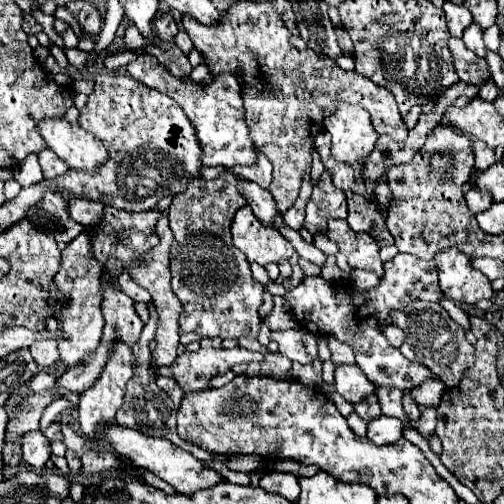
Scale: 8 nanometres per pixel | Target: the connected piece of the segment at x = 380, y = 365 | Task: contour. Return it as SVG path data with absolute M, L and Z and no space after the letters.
M399 254L385 264L385 276L381 278L381 284L366 292L353 291L347 286L341 288L331 286L321 276L305 278L297 288L285 294L285 300L289 302L293 318L297 320L299 328L315 336L335 336L337 340L347 342L353 348L357 364L361 366L363 374L375 386L399 388L409 392L421 386L427 378L435 378L435 374L429 368L425 368L419 362L407 360L383 336L383 328L391 324L389 314L393 310L403 310L413 300L425 300L425 302L441 300L441 288L433 260L425 262L409 254Z

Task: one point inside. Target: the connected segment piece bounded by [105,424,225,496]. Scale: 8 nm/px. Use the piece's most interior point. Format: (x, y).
(181, 469)

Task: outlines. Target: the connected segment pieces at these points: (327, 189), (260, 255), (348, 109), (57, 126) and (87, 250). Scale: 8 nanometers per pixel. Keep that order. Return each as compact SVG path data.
M323 172L313 188L310 200L307 202L307 218L305 226L309 226L311 234L325 232L327 222L331 218L339 218L345 214L347 200L343 190L335 188L331 182L331 174Z
M249 206L237 210L233 226L233 244L247 256L249 262L257 262L261 266L269 262L279 262L281 258L291 258L295 252L289 240L285 240L277 230L263 224Z
M341 102L331 116L323 118L325 130L331 134L331 154L345 164L359 164L373 150L379 134L373 130L365 108Z
M45 118L37 124L37 130L47 146L65 160L69 168L93 170L97 164L105 162L107 150L101 140L81 126L69 124L65 118Z
M85 230L73 242L67 244L67 248L63 250L61 268L53 282L55 296L51 296L51 300L55 306L55 318L67 336L59 340L61 362L65 364L65 368L77 366L81 356L89 354L89 350L95 350L97 342L101 342L101 332L103 332L103 314L101 314L103 278L109 276L111 272L93 256L91 234L93 234L91 230Z

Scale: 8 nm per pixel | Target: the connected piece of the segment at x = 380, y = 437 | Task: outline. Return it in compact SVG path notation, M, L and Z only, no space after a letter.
M379 416L367 424L367 438L379 446L393 444L401 438L401 430L403 430L403 424L397 422L397 418Z

